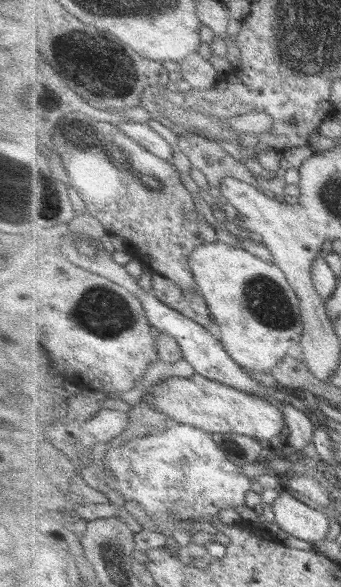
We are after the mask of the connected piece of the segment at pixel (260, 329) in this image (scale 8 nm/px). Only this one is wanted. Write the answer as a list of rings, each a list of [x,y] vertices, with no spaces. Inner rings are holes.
[[[213,242],[199,246],[191,254],[194,278],[198,284],[197,292],[205,297],[215,323],[220,326],[221,342],[226,350],[247,369],[272,374],[272,368],[288,356],[290,348],[301,344],[305,326],[303,307],[299,294],[291,286],[284,270],[273,261],[262,260],[252,252],[236,248],[224,242]]]

